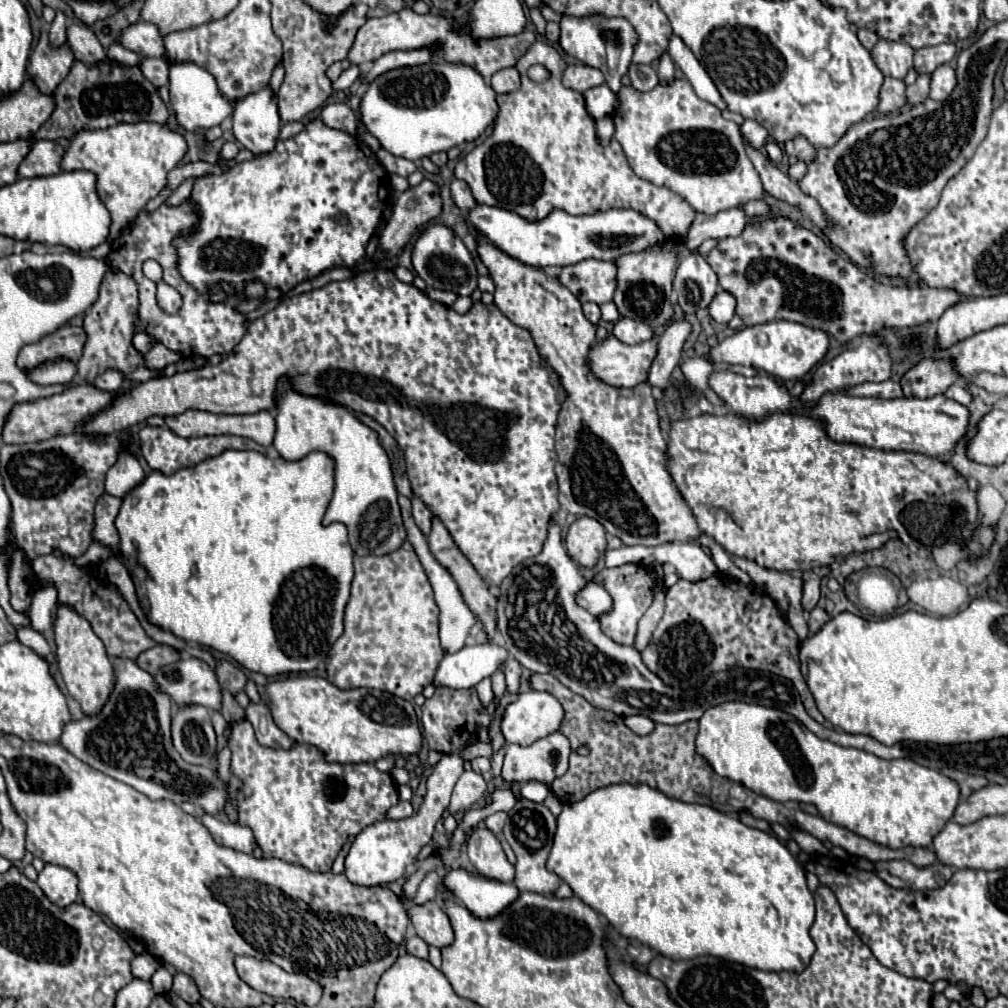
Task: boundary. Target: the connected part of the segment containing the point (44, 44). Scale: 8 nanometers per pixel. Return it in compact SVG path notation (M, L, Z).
M44 32L30 58L30 76L42 92L52 94L54 88L58 88L58 84L68 76L74 62L76 58L70 46L62 44L62 48L54 48Z

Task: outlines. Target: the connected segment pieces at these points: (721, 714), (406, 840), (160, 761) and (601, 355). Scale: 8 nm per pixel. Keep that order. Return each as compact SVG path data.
M724 702L708 708L700 718L696 748L698 754L704 756L720 776L726 776L750 788L752 792L770 796L776 802L794 800L814 804L824 820L888 848L928 848L934 836L952 818L960 800L960 788L956 780L940 774L938 770L914 764L914 760L884 760L858 748L832 744L830 740L818 738L810 730L804 732L794 716L760 704Z
M444 754L436 764L432 776L428 778L428 792L424 796L424 804L420 810L404 820L380 820L364 828L352 842L346 854L346 876L352 884L358 886L384 886L404 876L408 864L412 864L424 844L432 840L434 826L440 822L444 810L450 806L452 790L462 776L462 760L452 754Z
M114 658L114 672L116 686L108 704L94 718L68 722L60 744L82 762L136 788L152 800L170 800L174 804L190 802L210 816L222 812L228 802L228 784L218 776L216 768L182 760L172 744L172 700L158 692L154 678L132 660Z
M608 334L604 340L596 340L590 346L588 368L592 370L592 374L598 380L602 380L614 388L634 388L634 386L646 382L648 368L650 368L654 356L656 356L656 338L630 346L630 344L622 344L614 334Z

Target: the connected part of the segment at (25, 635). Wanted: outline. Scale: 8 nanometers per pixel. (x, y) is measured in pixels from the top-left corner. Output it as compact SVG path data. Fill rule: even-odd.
M20 626L20 628L16 630L16 634L18 634L18 640L20 640L24 646L32 648L34 652L38 652L40 656L44 656L44 658L50 662L52 674L58 678L58 682L62 682L62 680L60 680L60 674L58 674L58 668L56 668L56 664L54 664L54 656L50 654L50 648L48 648L44 636L38 634L38 632L32 630L32 628L26 628L26 626Z

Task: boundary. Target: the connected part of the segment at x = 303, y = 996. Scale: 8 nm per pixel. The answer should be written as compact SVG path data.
M236 956L238 976L258 992L274 998L296 1000L306 1006L316 1006L322 998L322 986L306 974L294 974L278 968L270 960L252 956Z

